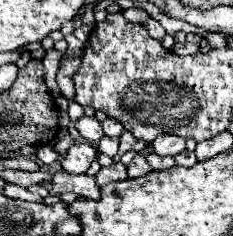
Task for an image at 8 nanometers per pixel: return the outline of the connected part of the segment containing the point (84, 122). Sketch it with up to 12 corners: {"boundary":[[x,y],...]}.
{"boundary":[[81,117],[75,129],[87,141],[99,143],[103,137],[95,117]]}

